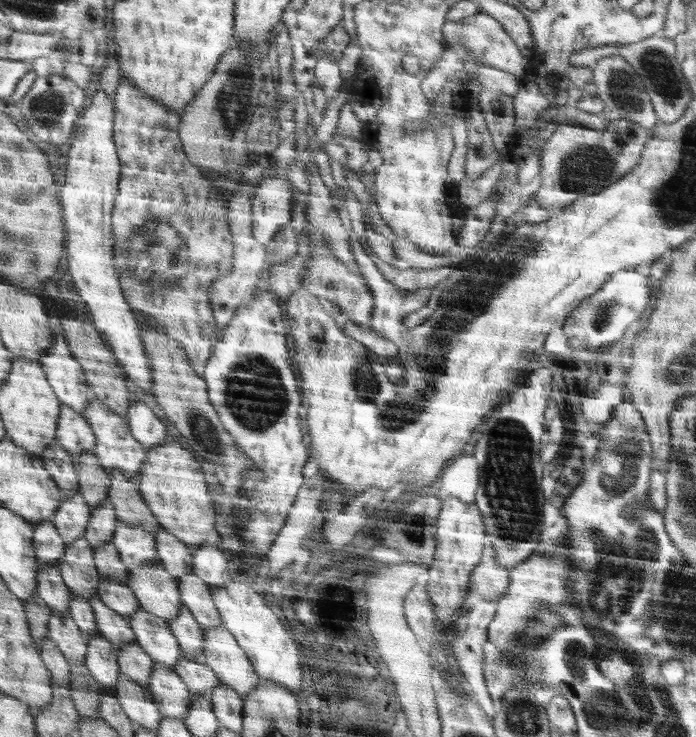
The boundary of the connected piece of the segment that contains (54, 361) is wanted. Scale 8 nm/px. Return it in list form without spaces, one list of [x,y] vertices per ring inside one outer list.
[[[56,328],[55,345],[51,353],[41,358],[47,371],[49,382],[59,394],[63,404],[74,407],[85,416],[88,405],[98,399],[87,380],[87,371],[83,363],[72,354],[62,329]]]

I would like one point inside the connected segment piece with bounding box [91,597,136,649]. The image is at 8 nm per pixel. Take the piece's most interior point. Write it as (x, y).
(114, 626)

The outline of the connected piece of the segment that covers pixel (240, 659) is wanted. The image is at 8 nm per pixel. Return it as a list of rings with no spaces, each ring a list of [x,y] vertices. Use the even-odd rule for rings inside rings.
[[[218,625],[202,629],[204,663],[216,673],[220,682],[233,688],[243,698],[261,681],[250,659],[226,627]]]

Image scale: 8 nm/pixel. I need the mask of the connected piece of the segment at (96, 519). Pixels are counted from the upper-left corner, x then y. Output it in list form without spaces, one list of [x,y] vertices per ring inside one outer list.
[[[108,500],[101,507],[93,509],[92,522],[85,532],[85,537],[94,548],[113,542],[120,522],[114,503]]]

